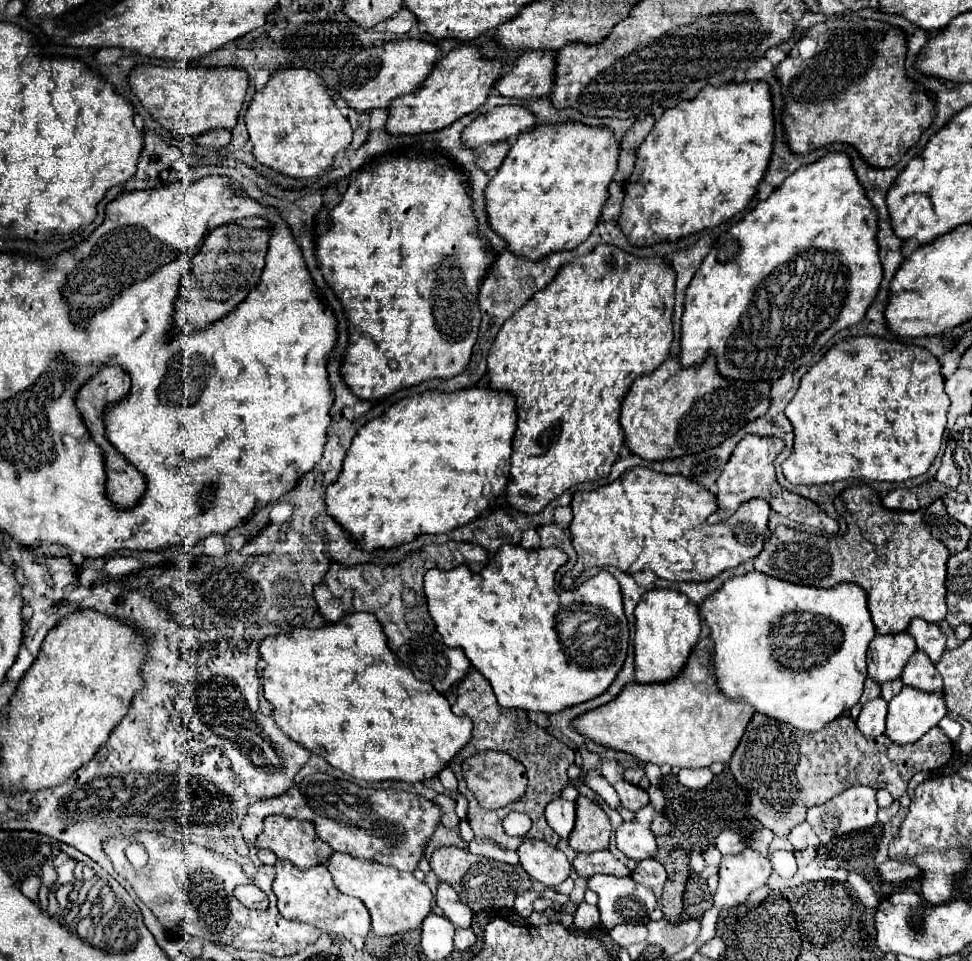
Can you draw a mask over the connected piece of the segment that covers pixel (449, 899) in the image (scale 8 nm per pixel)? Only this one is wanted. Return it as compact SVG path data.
M447 882L439 884L435 902L441 908L443 916L447 916L453 922L453 926L457 926L457 928L471 926L471 908L459 900L459 896L451 884L447 884Z

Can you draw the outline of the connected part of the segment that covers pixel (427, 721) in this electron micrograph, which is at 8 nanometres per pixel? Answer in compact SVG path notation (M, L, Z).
M355 612L355 614L347 614L343 616L343 620L323 626L323 628L297 628L291 630L287 634L277 634L277 636L269 636L263 640L261 650L261 658L265 660L265 668L263 668L263 690L265 690L265 698L273 704L275 708L275 722L277 726L297 744L305 746L307 750L311 750L313 754L325 758L333 768L357 778L357 780L365 780L365 782L383 782L383 780L401 780L401 782L423 782L423 780L431 780L435 778L453 758L455 754L465 748L465 744L471 740L471 732L473 732L473 722L469 718L463 716L455 716L451 712L451 706L447 702L447 698L439 692L435 692L435 688L431 688L431 684L421 682L413 676L413 672L401 664L401 660L387 648L387 640L383 634L381 624L375 620L375 616L367 614L367 612Z

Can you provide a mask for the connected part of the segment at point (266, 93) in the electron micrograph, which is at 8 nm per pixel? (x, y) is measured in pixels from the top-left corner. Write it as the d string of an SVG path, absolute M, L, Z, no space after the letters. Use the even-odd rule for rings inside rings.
M305 68L273 72L267 86L253 96L253 100L245 112L245 124L247 124L249 138L253 142L255 160L283 176L291 176L291 178L313 178L319 172L327 170L333 164L335 156L351 144L351 136L353 136L349 120L345 116L341 116L335 102L327 94L327 88L321 82L321 78L315 72L305 70Z

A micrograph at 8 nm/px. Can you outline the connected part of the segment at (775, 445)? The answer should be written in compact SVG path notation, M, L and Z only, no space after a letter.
M745 436L735 452L731 454L729 462L725 464L721 476L717 478L716 485L719 488L719 492L716 494L717 498L717 512L713 512L709 516L709 524L719 524L723 520L727 520L729 516L735 514L735 510L739 508L741 502L745 500L751 500L751 498L763 498L767 500L767 504L781 516L787 516L789 520L793 522L799 522L799 524L805 524L805 526L811 526L811 528L819 528L827 534L837 534L839 532L839 524L829 518L815 502L807 500L807 498L801 498L797 494L791 494L787 492L785 488L781 488L781 484L777 482L775 478L775 466L773 466L773 460L775 456L783 450L783 442L777 438L777 436Z

